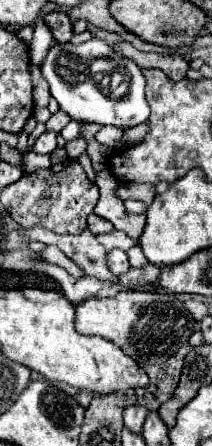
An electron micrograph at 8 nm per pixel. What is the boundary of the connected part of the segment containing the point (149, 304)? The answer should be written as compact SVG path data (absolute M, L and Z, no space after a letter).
M120 291L116 297L86 297L76 307L74 327L82 335L100 335L114 345L120 345L122 351L140 365L166 363L192 335L194 317L184 309L184 303L178 301L172 293L140 293L140 291Z

